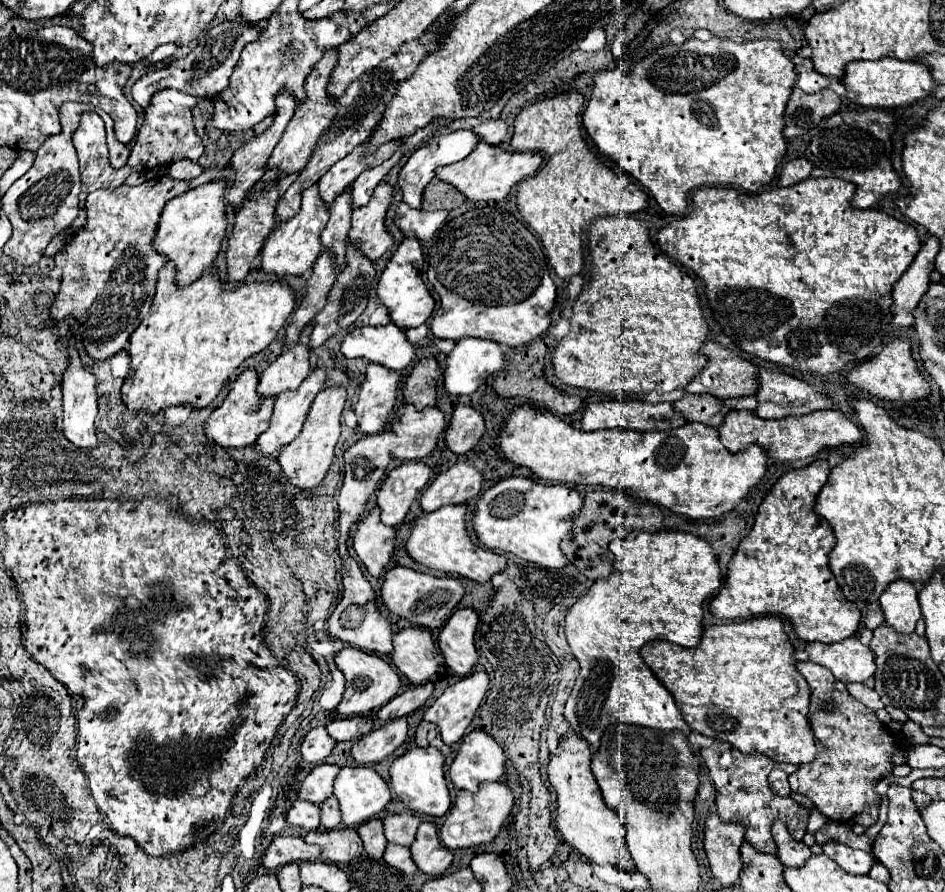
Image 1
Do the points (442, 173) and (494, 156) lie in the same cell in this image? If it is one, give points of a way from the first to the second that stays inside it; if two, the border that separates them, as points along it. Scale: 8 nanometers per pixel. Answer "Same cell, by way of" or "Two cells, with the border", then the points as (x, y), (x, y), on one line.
Same cell, by way of (468, 168)

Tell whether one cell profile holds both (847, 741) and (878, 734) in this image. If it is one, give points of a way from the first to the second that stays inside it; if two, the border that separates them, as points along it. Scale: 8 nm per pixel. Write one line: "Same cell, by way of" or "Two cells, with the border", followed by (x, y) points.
Same cell, by way of (858, 743)

